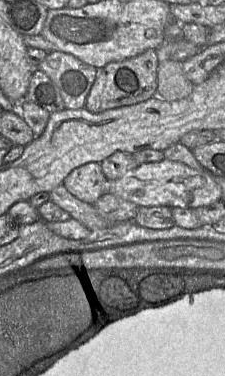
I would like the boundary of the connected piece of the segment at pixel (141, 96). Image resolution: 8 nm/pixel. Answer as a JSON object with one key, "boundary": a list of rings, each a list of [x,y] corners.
{"boundary":[[[149,49],[135,57],[111,62],[105,67],[98,69],[84,108],[90,113],[98,114],[106,110],[141,103],[157,96],[157,69],[159,61],[159,49]]]}

